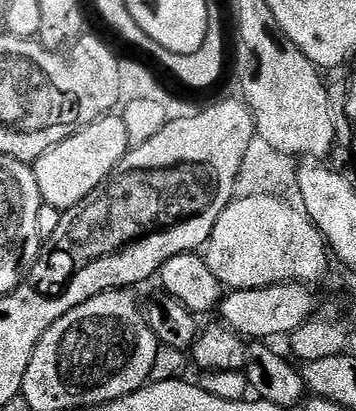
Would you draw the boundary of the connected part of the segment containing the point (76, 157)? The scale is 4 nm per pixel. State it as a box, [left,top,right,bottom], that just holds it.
[32,114,131,210]

